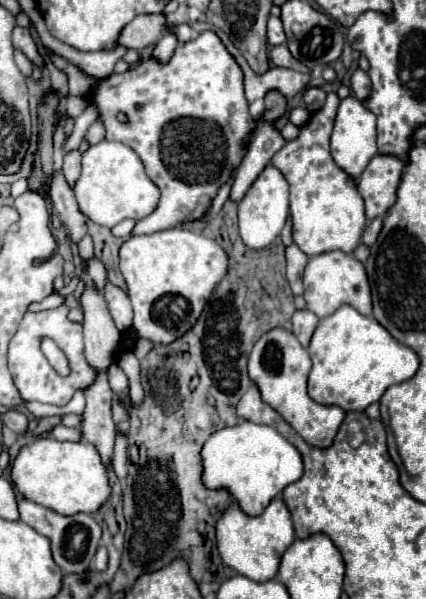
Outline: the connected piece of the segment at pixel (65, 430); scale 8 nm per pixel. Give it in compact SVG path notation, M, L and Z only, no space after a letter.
M58 425L56 429L52 429L50 433L40 435L40 437L54 437L58 441L82 441L80 429L70 429L70 427L64 427L64 425Z

